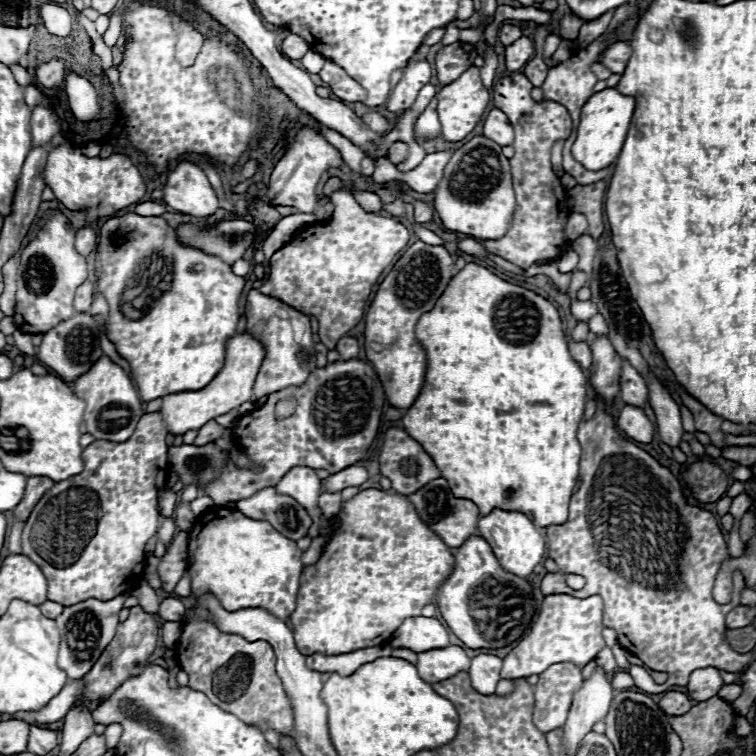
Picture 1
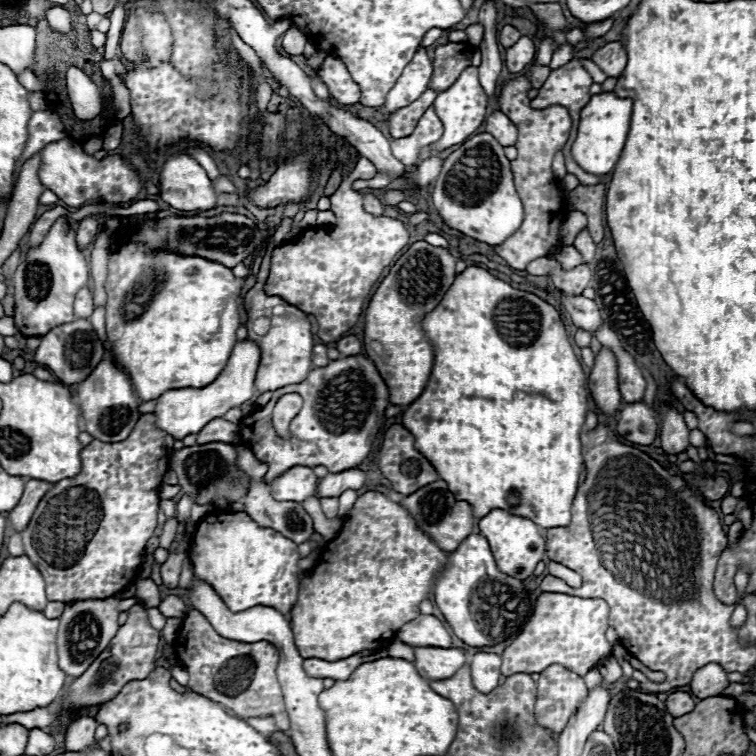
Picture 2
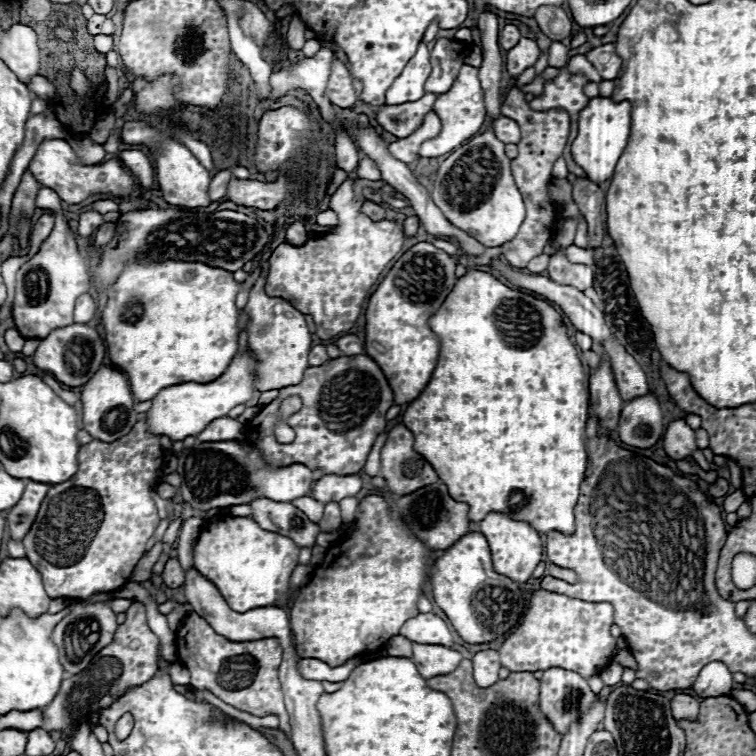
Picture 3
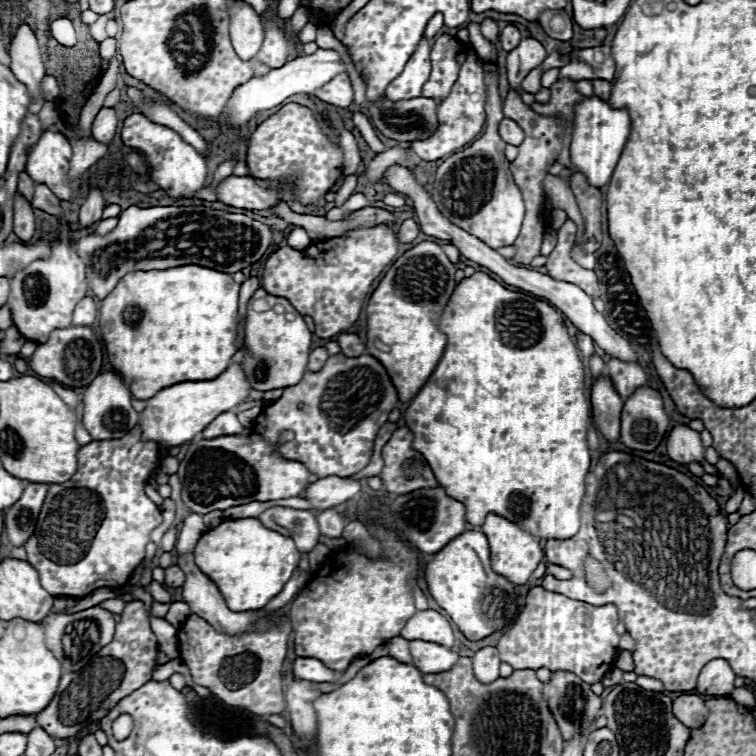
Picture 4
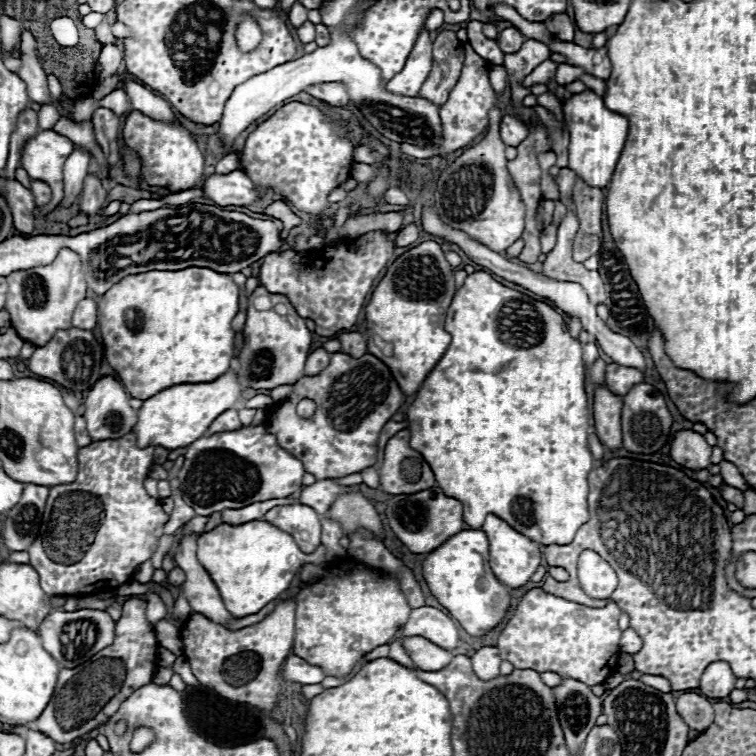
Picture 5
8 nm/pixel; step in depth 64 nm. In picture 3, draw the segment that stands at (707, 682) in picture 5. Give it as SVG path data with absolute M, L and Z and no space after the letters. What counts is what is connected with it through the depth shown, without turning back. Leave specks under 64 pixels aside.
M710 662L700 670L696 682L692 684L692 690L700 698L710 698L710 696L728 694L732 684L734 684L732 672L722 662Z

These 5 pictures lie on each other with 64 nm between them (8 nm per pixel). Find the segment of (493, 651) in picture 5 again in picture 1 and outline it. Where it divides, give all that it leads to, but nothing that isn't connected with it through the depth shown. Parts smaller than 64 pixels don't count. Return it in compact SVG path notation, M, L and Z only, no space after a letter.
M480 654L472 658L472 666L468 670L472 686L480 694L494 694L496 684L500 680L500 668L502 668L502 658L490 656L490 654Z

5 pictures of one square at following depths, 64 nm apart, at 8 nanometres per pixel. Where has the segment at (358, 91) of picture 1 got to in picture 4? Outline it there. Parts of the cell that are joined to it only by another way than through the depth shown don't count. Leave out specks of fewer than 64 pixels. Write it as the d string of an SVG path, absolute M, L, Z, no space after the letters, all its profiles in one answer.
M339 74L334 79L320 88L316 92L316 96L332 106L338 106L338 108L348 108L354 100L354 90L350 86L350 78L348 74Z

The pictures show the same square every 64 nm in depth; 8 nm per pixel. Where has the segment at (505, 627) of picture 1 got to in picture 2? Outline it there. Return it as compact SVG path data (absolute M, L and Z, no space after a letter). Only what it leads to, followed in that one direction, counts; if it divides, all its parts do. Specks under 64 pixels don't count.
M470 534L448 554L448 566L438 576L434 594L446 622L468 646L494 646L516 636L532 612L524 582L496 568L490 546L480 534Z

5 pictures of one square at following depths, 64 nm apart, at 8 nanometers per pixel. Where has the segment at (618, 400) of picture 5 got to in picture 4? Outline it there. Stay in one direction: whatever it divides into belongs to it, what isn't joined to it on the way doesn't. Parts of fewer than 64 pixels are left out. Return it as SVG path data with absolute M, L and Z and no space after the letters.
M598 376L592 386L592 418L598 432L608 440L614 442L620 438L620 412L624 400L614 390L608 376Z

